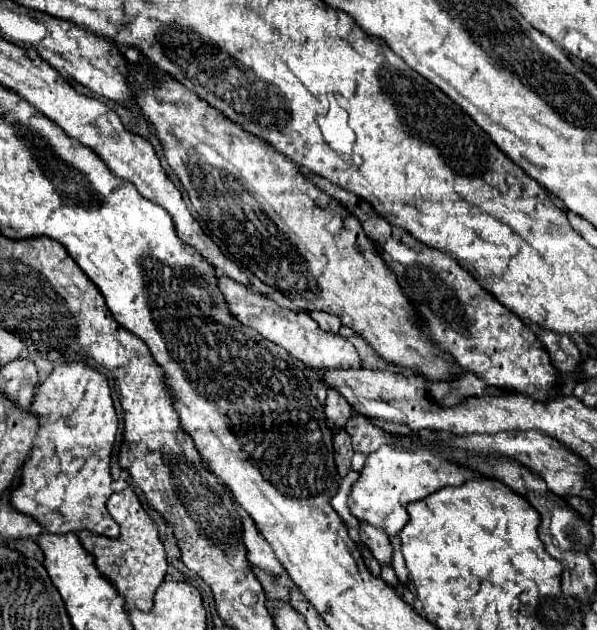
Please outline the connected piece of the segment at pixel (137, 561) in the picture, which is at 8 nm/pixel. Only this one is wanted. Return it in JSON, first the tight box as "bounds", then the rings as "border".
{"bounds":[79,488,167,612],"border":[[[125,488],[121,492],[115,492],[107,502],[109,514],[113,514],[113,520],[121,526],[119,538],[107,538],[107,536],[95,536],[91,532],[81,532],[79,540],[81,546],[95,556],[97,570],[111,580],[111,584],[117,588],[121,596],[125,596],[125,608],[127,610],[141,610],[149,612],[153,606],[153,594],[157,586],[163,582],[163,576],[167,572],[167,560],[165,550],[159,540],[159,532],[155,522],[147,516],[147,512],[141,508],[141,502],[133,488]]]}

